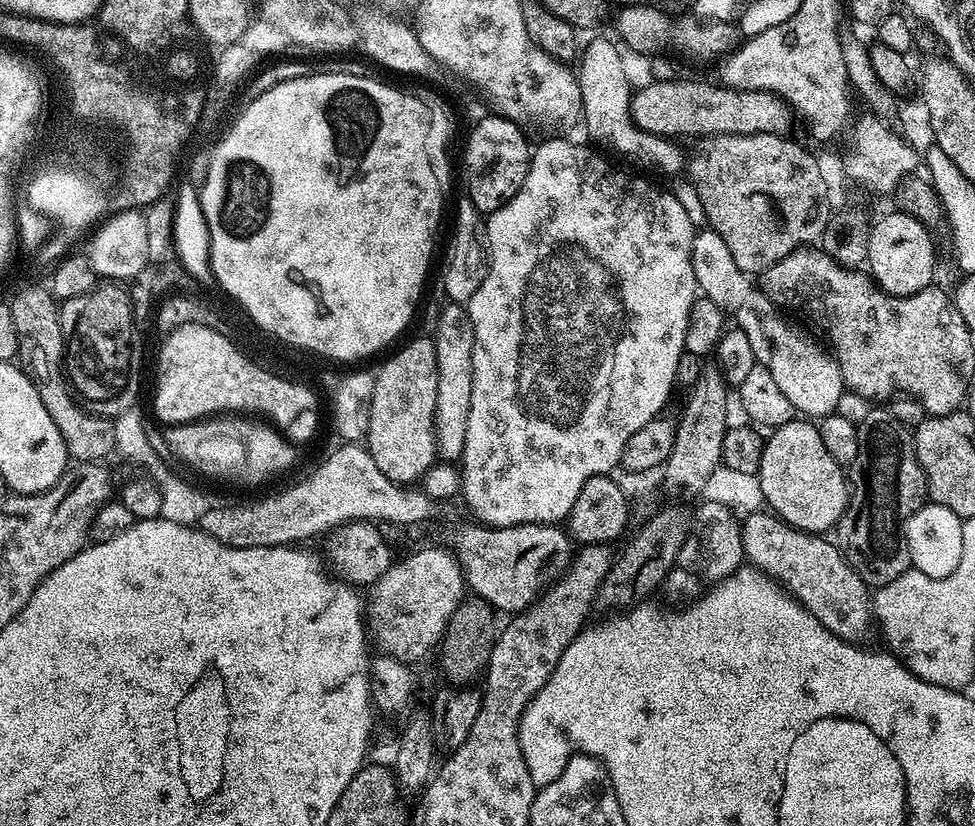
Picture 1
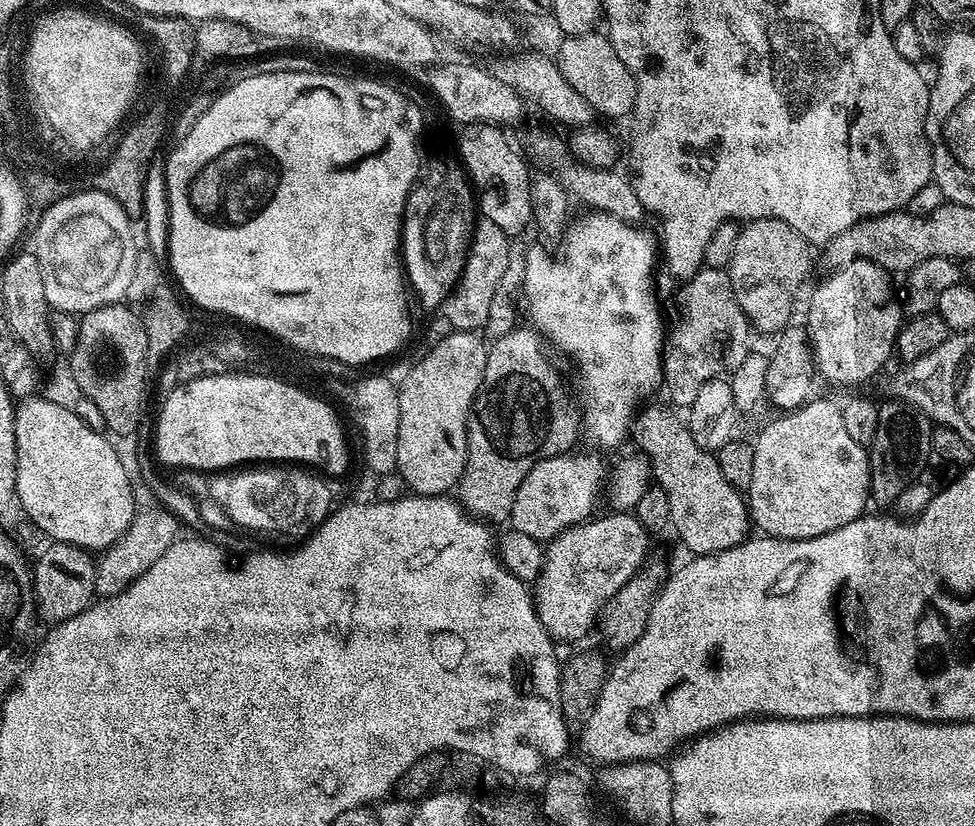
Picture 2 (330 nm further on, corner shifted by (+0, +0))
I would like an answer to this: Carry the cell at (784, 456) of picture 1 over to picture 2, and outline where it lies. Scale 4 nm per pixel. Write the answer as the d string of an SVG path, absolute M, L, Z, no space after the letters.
M813 398L800 408L795 408L793 412L785 412L777 415L777 420L772 420L754 439L754 479L750 481L750 486L746 490L746 501L751 523L763 535L777 536L783 540L801 540L802 538L818 538L818 534L830 534L830 530L838 530L838 526L846 526L850 522L857 520L859 516L865 515L867 504L870 504L870 493L872 491L872 462L870 452L867 447L854 438L850 438L846 426L842 422L840 404L832 400L819 400Z

